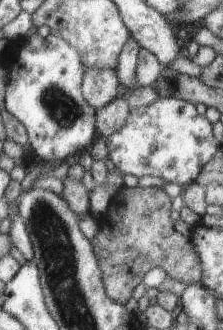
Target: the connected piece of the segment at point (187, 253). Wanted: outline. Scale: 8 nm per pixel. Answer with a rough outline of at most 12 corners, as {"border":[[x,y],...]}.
{"border":[[123,185],[94,217],[104,289],[125,305],[156,267],[202,279],[162,187]]}

